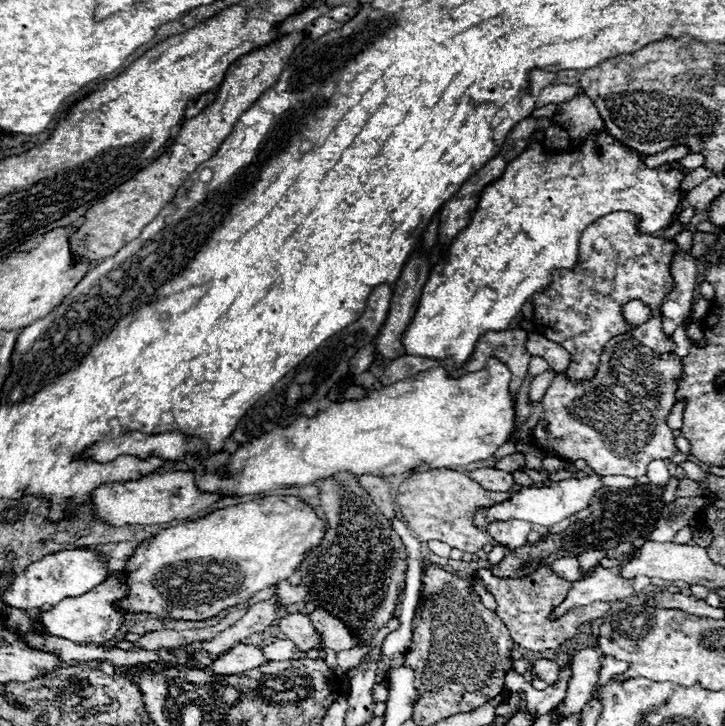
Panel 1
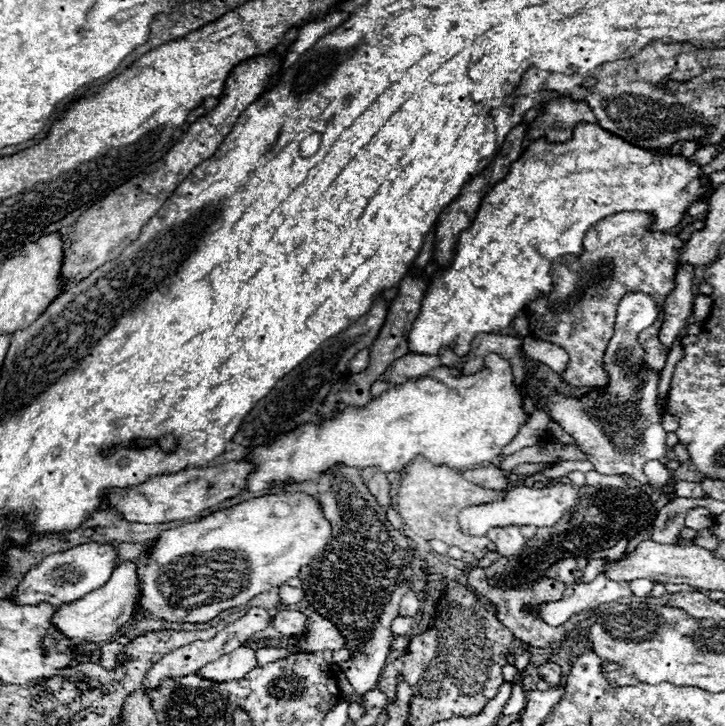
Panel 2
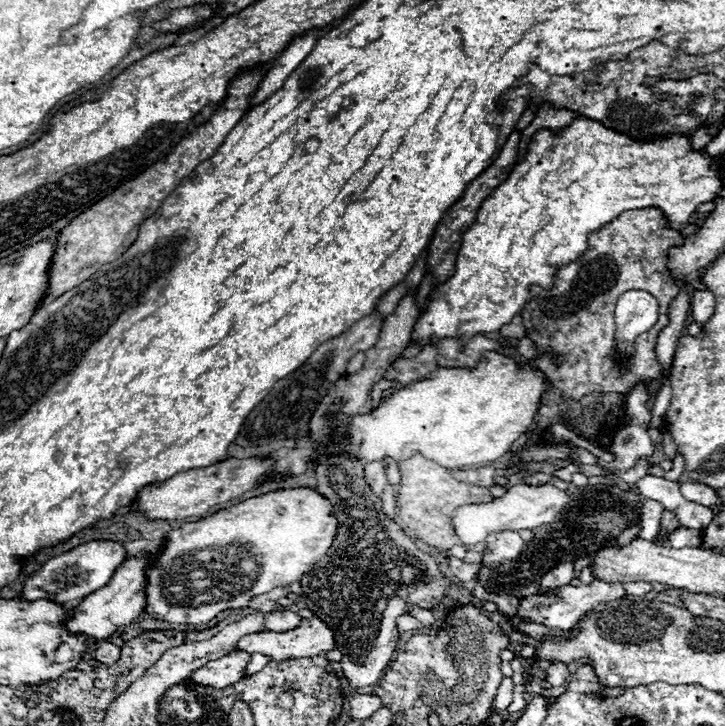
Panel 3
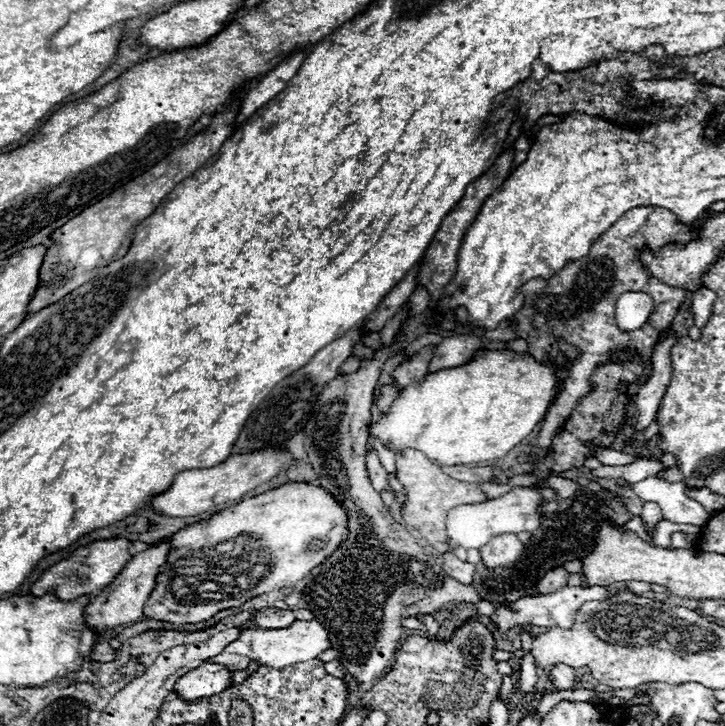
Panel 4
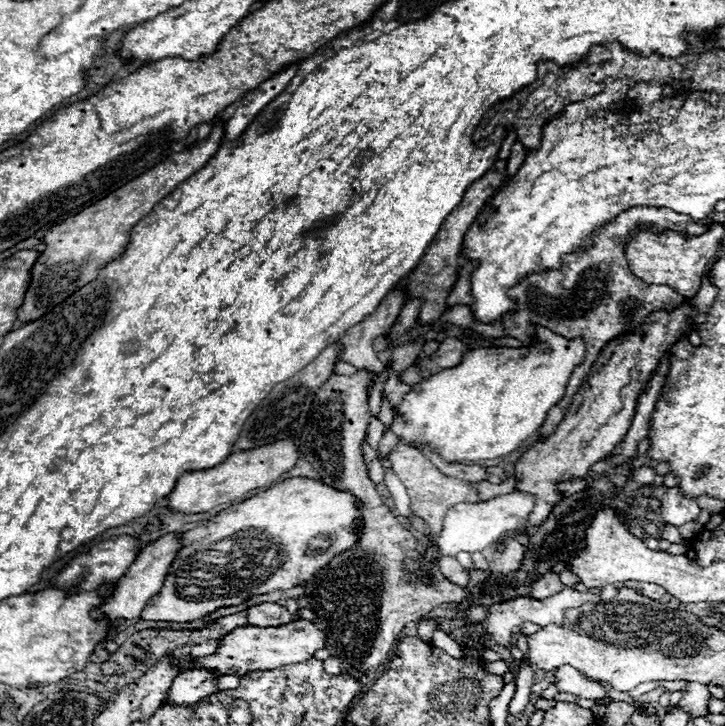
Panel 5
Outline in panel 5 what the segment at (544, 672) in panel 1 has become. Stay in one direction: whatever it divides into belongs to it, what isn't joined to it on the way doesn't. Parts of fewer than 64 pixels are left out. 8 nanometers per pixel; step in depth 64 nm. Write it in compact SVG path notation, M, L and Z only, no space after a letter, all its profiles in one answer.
M560 666L556 672L554 672L554 684L560 692L570 692L570 694L576 694L580 698L588 698L588 700L594 700L594 698L604 698L606 692L604 688L600 686L600 682L592 682L592 680L586 680L576 668L572 666Z

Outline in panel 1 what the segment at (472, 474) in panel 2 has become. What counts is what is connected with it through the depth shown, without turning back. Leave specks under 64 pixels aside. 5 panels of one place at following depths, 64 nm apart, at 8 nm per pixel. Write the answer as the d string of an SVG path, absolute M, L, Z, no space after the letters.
M480 468L474 472L468 472L468 476L476 480L484 490L492 490L492 492L508 492L514 486L512 474L496 468Z

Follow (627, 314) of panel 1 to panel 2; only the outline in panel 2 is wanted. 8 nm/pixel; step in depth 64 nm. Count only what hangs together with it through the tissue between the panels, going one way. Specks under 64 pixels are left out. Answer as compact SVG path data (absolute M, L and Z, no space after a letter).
M628 294L617 308L616 328L606 354L604 370L608 372L606 388L590 388L584 396L552 392L546 400L550 418L560 424L572 438L574 446L586 454L600 474L624 474L650 484L644 474L648 460L666 458L668 444L662 428L662 404L658 402L660 374L646 368L644 348L638 344L638 334L651 326L659 316L654 300L644 294Z

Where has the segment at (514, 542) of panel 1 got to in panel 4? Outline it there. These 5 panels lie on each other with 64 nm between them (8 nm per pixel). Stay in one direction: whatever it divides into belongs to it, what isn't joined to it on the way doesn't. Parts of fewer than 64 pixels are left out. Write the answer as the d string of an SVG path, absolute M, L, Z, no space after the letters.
M500 534L492 538L484 548L480 548L480 556L482 556L484 566L496 568L496 566L506 566L506 564L516 562L522 550L524 546L516 534Z

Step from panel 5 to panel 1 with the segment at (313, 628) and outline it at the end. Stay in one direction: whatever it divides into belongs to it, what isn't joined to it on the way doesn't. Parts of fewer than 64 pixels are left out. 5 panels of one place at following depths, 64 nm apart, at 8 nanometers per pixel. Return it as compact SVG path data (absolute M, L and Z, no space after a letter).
M316 608L310 614L310 620L316 626L316 630L324 634L324 648L340 652L354 648L358 644L358 636L354 634L354 630L348 628L340 618L326 612L324 608Z

